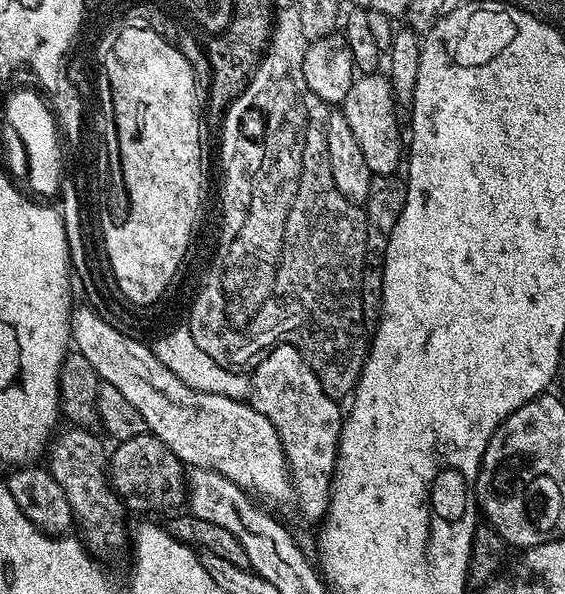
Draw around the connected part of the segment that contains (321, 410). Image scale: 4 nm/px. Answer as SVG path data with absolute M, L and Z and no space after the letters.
M277 343L259 358L258 364L250 373L250 403L278 431L278 439L288 460L288 472L292 475L294 501L302 509L306 519L321 520L328 509L328 496L332 493L332 476L336 470L336 448L340 442L342 409L337 401L330 399L322 391L318 375L302 359L302 355L292 345Z

